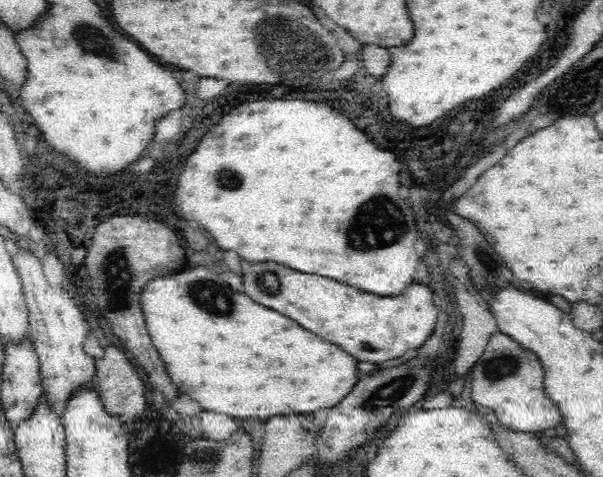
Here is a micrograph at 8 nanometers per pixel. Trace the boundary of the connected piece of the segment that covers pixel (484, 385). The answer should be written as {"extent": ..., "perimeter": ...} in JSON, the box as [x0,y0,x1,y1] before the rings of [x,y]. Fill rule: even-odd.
{"extent":[472,332,562,432],"perimeter":[[[495,332],[472,367],[473,401],[497,413],[499,421],[517,432],[543,432],[562,423],[558,405],[545,393],[540,359],[503,332]]]}

